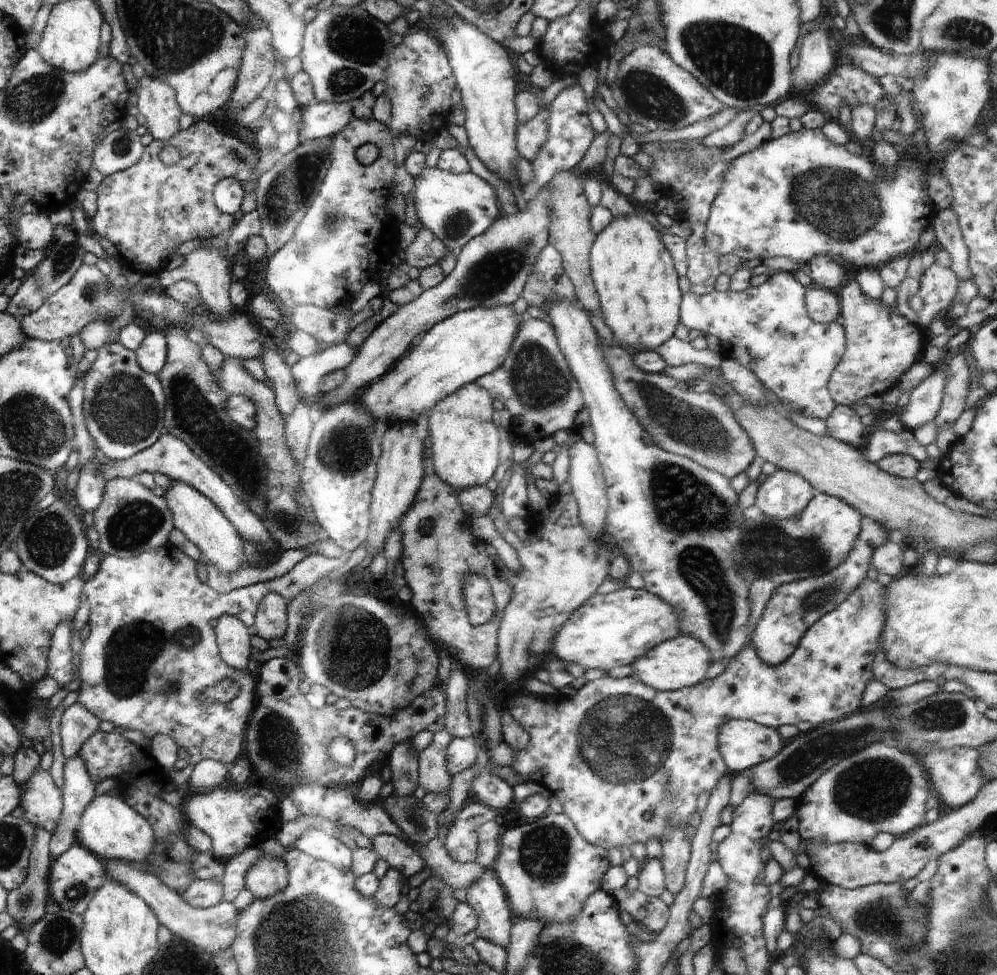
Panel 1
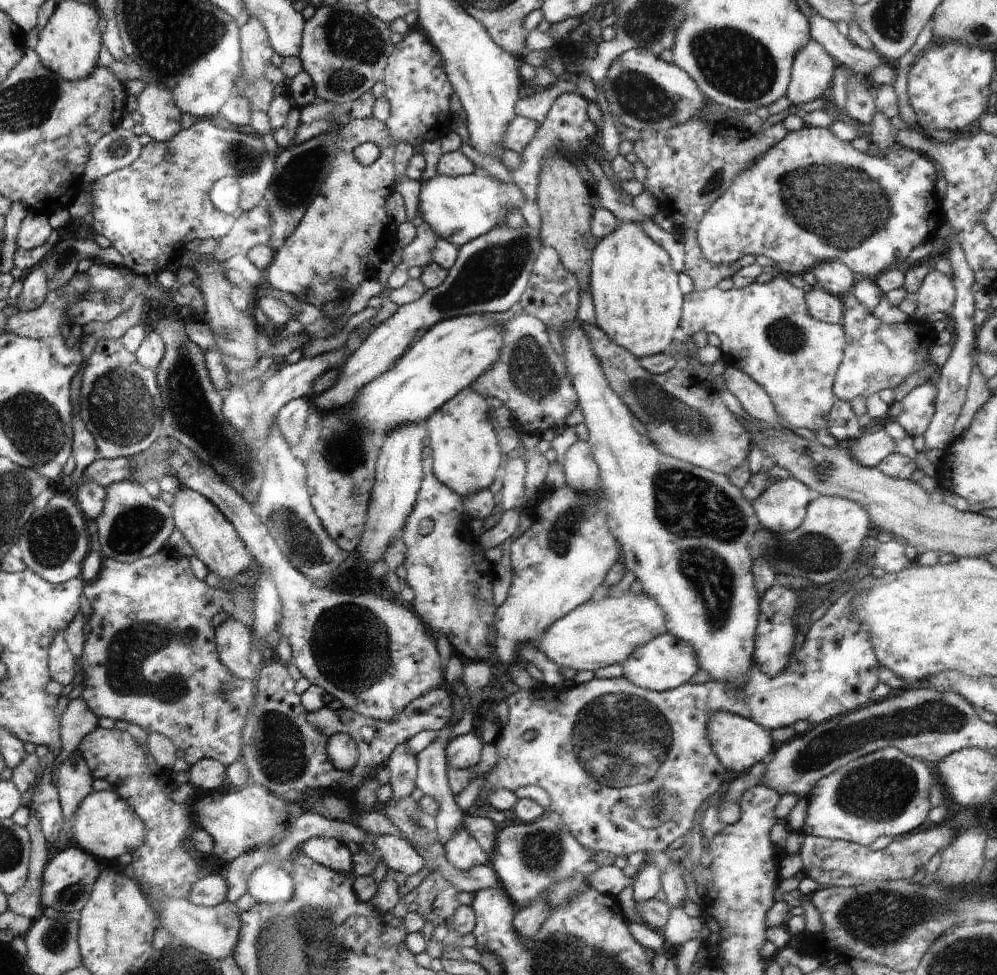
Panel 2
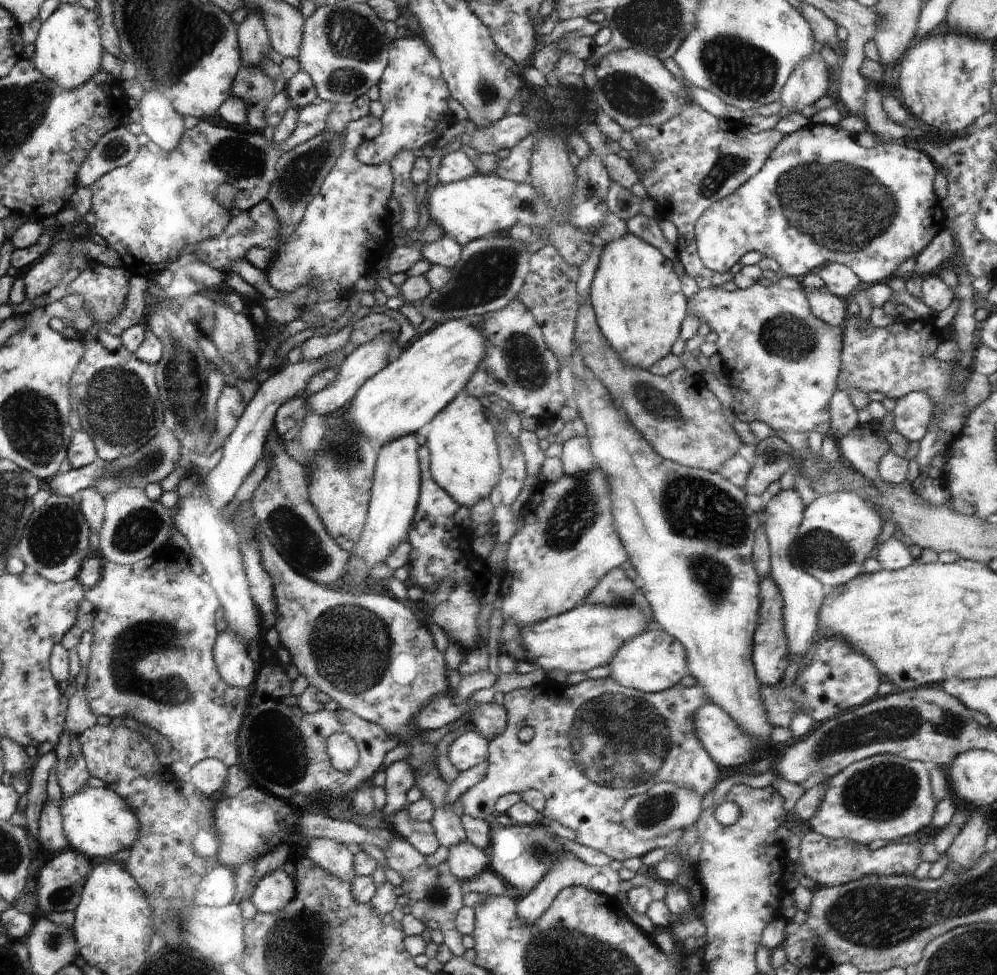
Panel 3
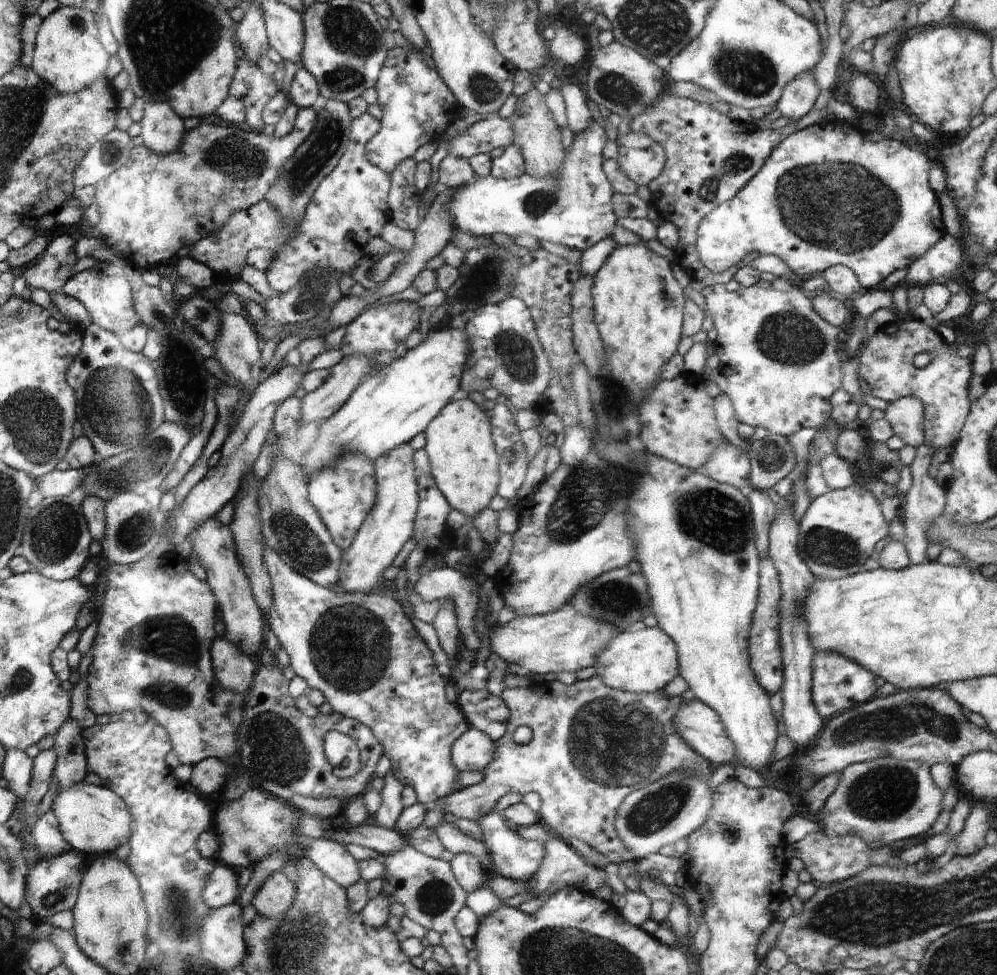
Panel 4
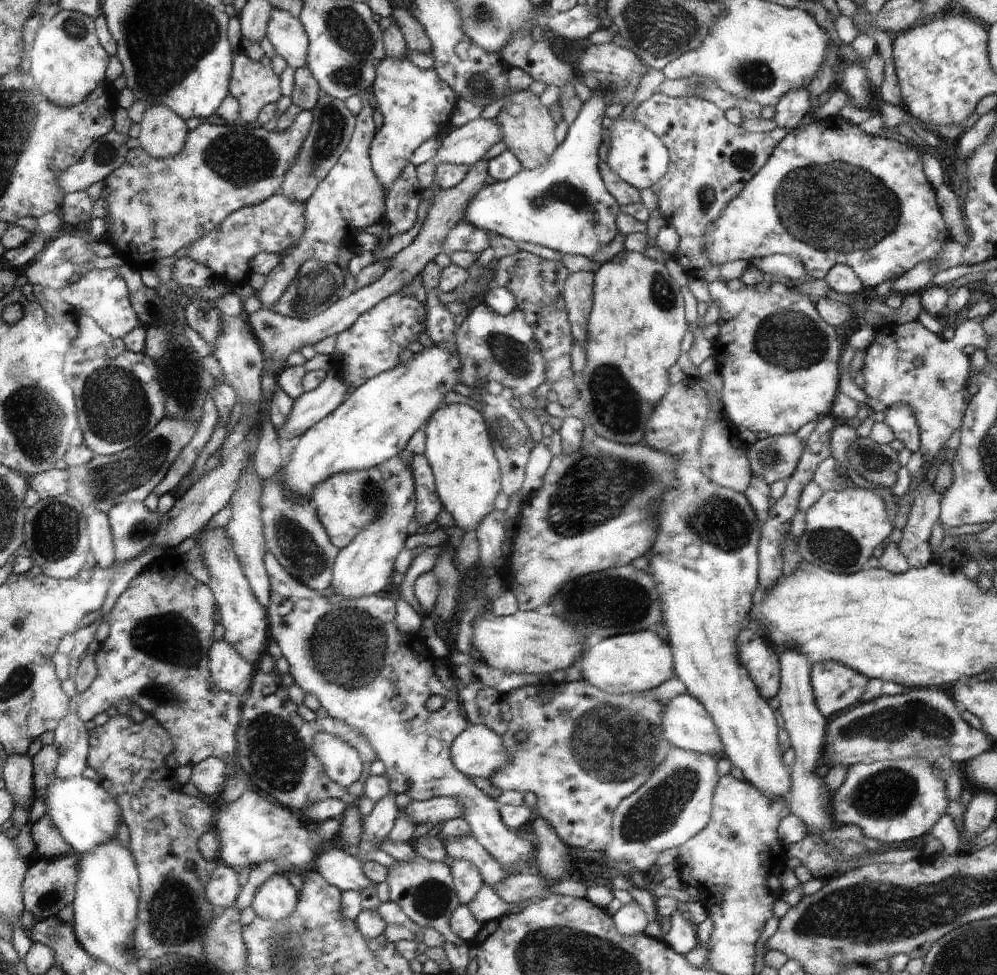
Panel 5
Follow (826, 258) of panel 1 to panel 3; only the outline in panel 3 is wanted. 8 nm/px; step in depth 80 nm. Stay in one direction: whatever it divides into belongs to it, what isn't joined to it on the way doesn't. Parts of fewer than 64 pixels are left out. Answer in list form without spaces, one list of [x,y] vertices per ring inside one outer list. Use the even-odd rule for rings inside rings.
[[[840,263],[825,264],[816,273],[824,280],[824,289],[845,301],[851,299],[854,290],[862,287],[861,280],[852,272],[852,269]]]

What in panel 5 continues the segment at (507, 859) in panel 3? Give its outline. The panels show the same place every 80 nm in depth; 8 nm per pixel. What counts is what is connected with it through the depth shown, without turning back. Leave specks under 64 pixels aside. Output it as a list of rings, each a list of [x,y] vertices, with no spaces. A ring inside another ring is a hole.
[[[267,550],[264,555],[265,569],[267,570],[270,582],[271,582],[271,599],[270,604],[265,611],[267,612],[267,623],[269,624],[268,636],[276,641],[276,644],[280,647],[283,656],[289,662],[289,672],[292,674],[296,683],[302,687],[305,693],[316,694],[316,698],[320,701],[320,706],[328,712],[328,716],[341,720],[343,723],[348,723],[354,730],[360,731],[369,741],[371,747],[374,748],[375,754],[379,760],[384,763],[386,767],[385,776],[389,782],[390,791],[395,792],[397,795],[404,792],[408,792],[408,796],[413,801],[427,801],[431,797],[448,797],[451,799],[458,799],[459,803],[463,806],[465,812],[464,820],[470,825],[471,834],[474,838],[496,859],[496,862],[500,864],[505,871],[510,871],[515,865],[524,865],[520,871],[526,871],[531,867],[531,863],[534,861],[536,854],[535,842],[530,842],[518,838],[518,834],[515,830],[509,829],[504,822],[502,822],[500,813],[497,811],[498,802],[497,799],[491,799],[484,791],[481,791],[469,780],[467,776],[464,776],[452,762],[451,759],[451,746],[454,739],[466,730],[466,727],[470,724],[463,713],[461,708],[461,700],[459,699],[459,691],[455,689],[453,685],[450,685],[445,677],[436,673],[435,659],[431,655],[428,647],[424,648],[425,643],[418,633],[405,633],[399,631],[397,622],[395,621],[397,608],[395,601],[384,596],[363,596],[358,598],[342,597],[332,592],[317,591],[310,588],[308,585],[301,583],[299,580],[292,578],[285,568],[281,565],[281,562]],[[434,694],[442,696],[444,704],[441,708],[434,712],[430,712],[426,709],[426,700]]]

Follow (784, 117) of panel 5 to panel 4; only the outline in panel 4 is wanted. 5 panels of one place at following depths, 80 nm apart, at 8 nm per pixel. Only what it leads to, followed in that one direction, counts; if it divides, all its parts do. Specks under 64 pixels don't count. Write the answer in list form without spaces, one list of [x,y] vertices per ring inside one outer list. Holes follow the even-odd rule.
[[[813,70],[800,73],[786,83],[779,101],[774,106],[791,122],[797,121],[812,110],[821,88],[823,83],[817,80]]]

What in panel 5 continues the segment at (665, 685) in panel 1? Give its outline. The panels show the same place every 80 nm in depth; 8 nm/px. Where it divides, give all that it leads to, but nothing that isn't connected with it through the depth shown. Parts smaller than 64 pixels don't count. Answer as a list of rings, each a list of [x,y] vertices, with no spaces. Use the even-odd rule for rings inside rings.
[[[654,629],[624,633],[601,641],[593,641],[583,652],[582,658],[574,665],[582,670],[582,679],[587,683],[614,694],[640,694],[660,686],[674,675],[671,646]]]

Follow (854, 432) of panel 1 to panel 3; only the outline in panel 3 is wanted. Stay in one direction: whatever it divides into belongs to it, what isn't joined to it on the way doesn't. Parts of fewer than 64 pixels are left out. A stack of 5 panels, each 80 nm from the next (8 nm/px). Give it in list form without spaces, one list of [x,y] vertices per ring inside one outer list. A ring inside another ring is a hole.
[[[836,389],[830,401],[830,433],[836,440],[846,436],[858,426],[858,410],[846,392]]]

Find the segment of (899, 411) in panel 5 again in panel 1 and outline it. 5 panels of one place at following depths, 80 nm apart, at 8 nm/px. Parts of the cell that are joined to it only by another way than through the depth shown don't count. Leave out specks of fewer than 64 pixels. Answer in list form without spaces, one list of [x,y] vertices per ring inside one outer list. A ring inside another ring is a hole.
[[[938,366],[927,378],[909,392],[909,399],[901,413],[900,420],[904,428],[914,431],[923,427],[940,410],[947,382],[947,368]]]

